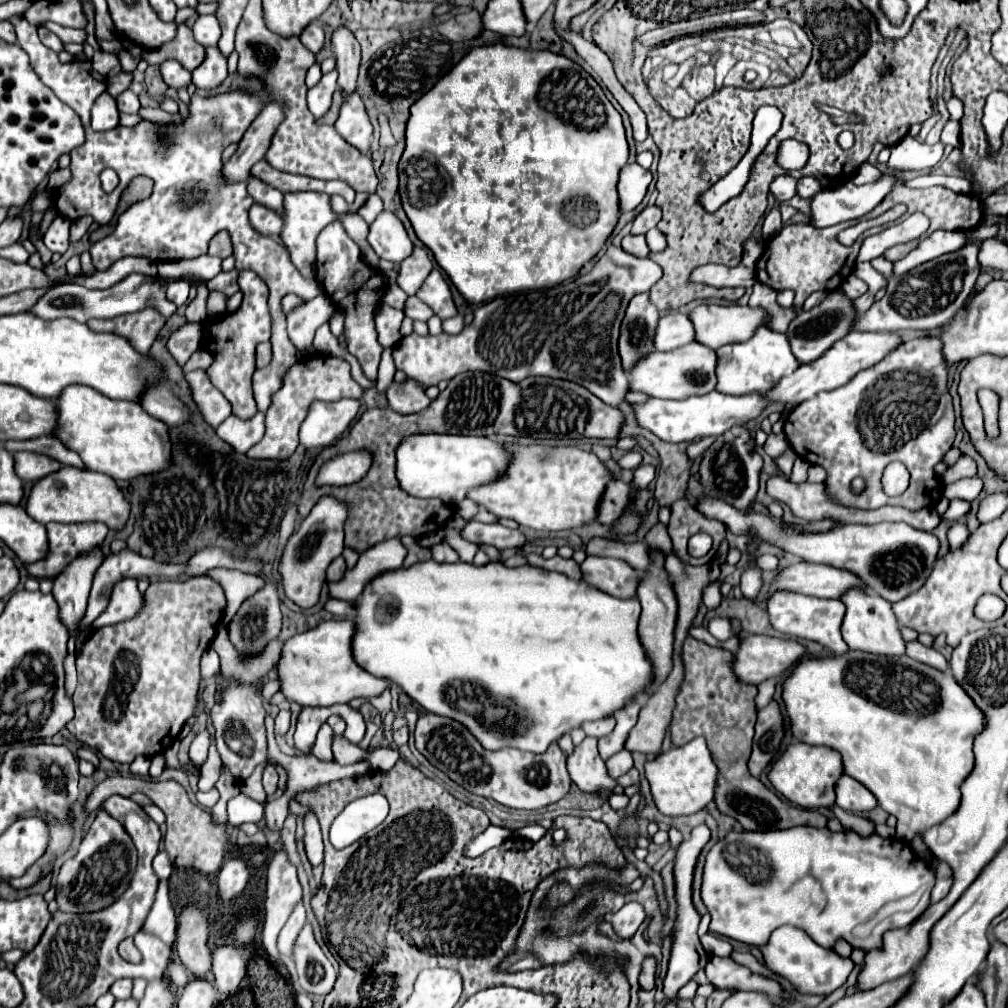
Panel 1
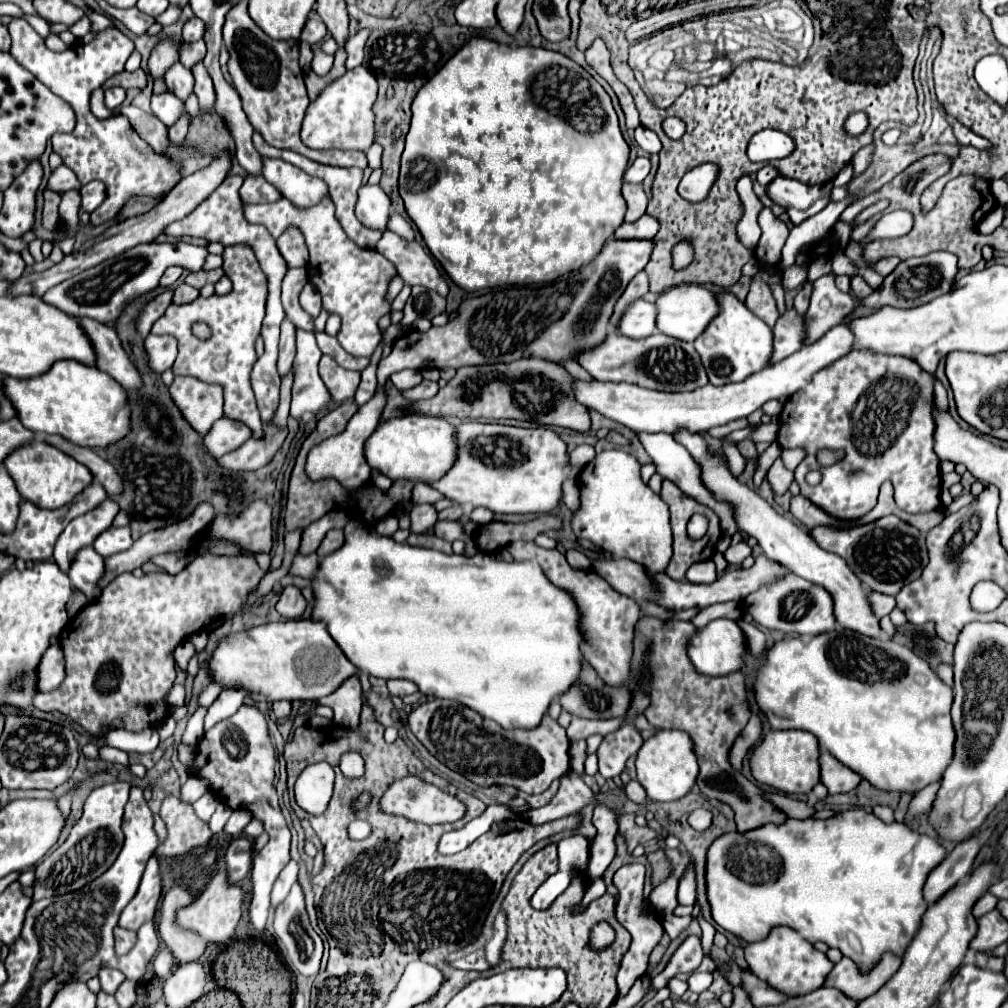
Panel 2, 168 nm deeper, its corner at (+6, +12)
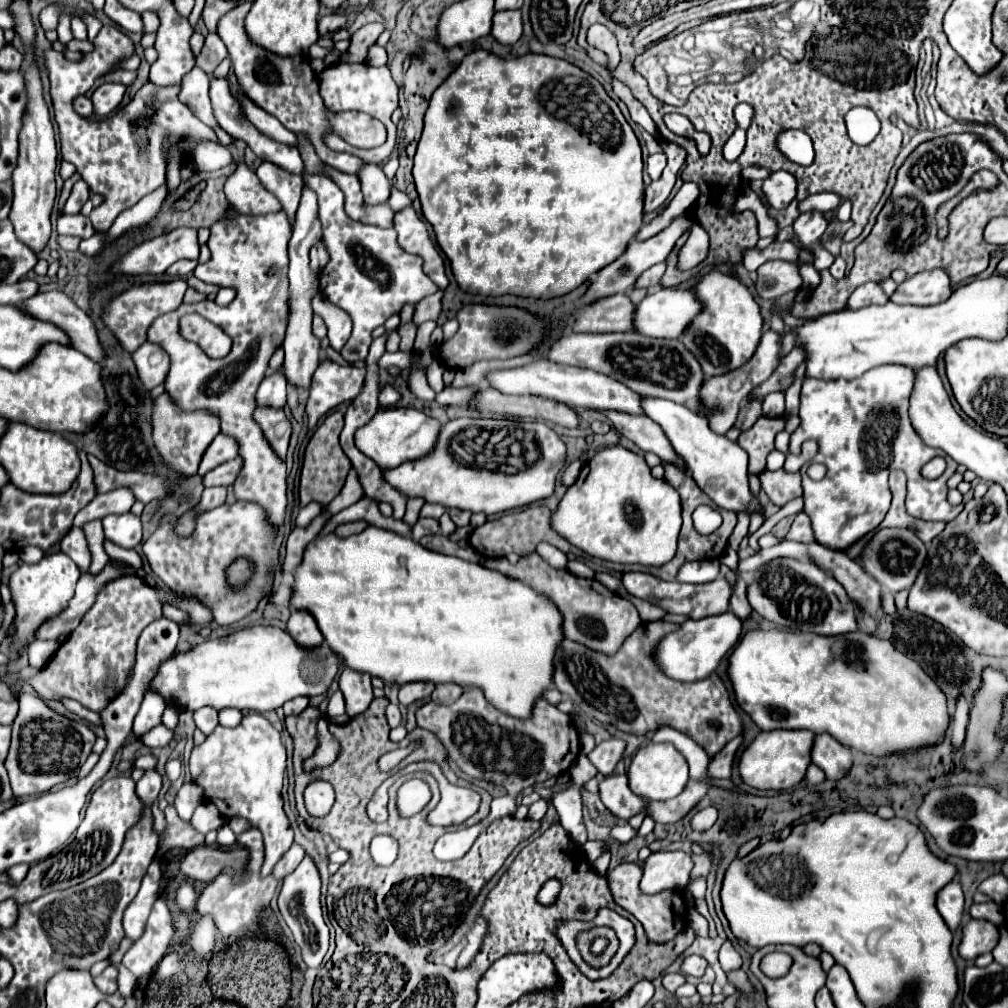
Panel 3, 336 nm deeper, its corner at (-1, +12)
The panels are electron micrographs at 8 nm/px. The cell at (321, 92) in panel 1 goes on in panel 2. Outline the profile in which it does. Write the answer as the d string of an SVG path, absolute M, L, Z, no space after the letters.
M316 48L314 58L312 58L312 70L316 74L326 74L332 68L332 60L334 60L334 56L330 56L330 54L322 52L320 48Z

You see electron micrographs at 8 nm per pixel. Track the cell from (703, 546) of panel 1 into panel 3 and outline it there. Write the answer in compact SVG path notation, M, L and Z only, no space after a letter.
M699 506L693 512L693 524L699 534L711 534L721 526L721 514L711 506Z

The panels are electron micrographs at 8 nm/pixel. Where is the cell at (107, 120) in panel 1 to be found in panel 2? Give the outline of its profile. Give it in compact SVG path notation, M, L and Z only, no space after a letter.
M102 88L92 92L92 96L90 96L90 112L96 118L108 118L110 116L110 110L104 106L104 100L102 100Z

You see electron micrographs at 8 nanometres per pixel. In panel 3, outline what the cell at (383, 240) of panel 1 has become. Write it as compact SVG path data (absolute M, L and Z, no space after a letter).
M365 164L359 170L361 190L365 196L365 204L385 204L391 196L391 180L383 174L377 164Z

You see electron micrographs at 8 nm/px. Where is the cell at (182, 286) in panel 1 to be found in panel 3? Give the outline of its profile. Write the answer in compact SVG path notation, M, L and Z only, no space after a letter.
M179 260L167 268L167 274L173 278L187 278L197 266L197 260Z

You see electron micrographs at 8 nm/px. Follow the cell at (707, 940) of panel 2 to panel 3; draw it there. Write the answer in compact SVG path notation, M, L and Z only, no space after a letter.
M699 878L699 880L691 880L689 882L689 886L687 886L687 890L693 894L693 898L695 900L705 900L705 880L703 878Z

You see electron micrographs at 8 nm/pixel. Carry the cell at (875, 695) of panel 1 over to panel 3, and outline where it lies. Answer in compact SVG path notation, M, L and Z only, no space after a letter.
M753 630L747 632L743 636L743 640L737 644L737 648L733 650L731 658L729 658L729 678L733 682L735 688L735 696L739 706L753 718L753 722L761 728L761 730L811 730L815 734L823 734L827 732L829 736L833 736L835 740L839 740L839 744L859 750L863 754L875 756L875 758L889 758L895 754L907 754L907 752L917 752L923 748L933 748L939 746L945 736L947 736L947 728L951 722L951 714L947 708L947 698L941 692L941 688L935 684L935 680L923 672L923 668L919 664L915 664L915 660L907 658L903 652L899 652L891 640L879 640L871 634L865 634L861 630L849 632L849 634L839 634L839 636L819 636L819 634L803 634L803 632L783 632L783 630Z

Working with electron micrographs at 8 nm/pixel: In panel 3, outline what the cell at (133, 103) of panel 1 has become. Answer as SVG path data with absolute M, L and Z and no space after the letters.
M111 82L109 84L101 84L91 96L95 114L97 116L111 114L115 108L119 108L123 96L125 96L125 86L123 84L111 84Z

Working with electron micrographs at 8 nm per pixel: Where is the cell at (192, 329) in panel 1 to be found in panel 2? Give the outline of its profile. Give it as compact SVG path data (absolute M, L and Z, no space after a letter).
M146 336L144 338L144 350L148 356L148 368L154 374L162 374L166 372L174 360L176 360L176 340L172 340L172 336Z

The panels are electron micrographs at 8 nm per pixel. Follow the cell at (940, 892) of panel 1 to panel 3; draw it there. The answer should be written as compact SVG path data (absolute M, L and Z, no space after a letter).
M957 878L937 892L937 910L951 930L959 926L963 916L963 890Z

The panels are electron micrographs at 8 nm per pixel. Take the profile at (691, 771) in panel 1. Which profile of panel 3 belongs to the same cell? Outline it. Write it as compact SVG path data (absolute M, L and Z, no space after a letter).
M647 744L637 750L637 754L631 760L629 772L629 786L637 796L647 796L651 800L669 800L683 792L687 780L689 780L689 764L685 756L673 746L673 744Z

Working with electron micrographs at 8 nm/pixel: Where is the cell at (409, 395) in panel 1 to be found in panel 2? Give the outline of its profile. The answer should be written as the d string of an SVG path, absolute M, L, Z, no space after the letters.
M424 380L422 384L418 384L418 386L410 388L410 390L406 390L406 392L404 392L404 398L412 400L412 402L416 402L416 400L428 400L428 398L436 396L436 394L438 394L438 390L440 390L438 382Z

